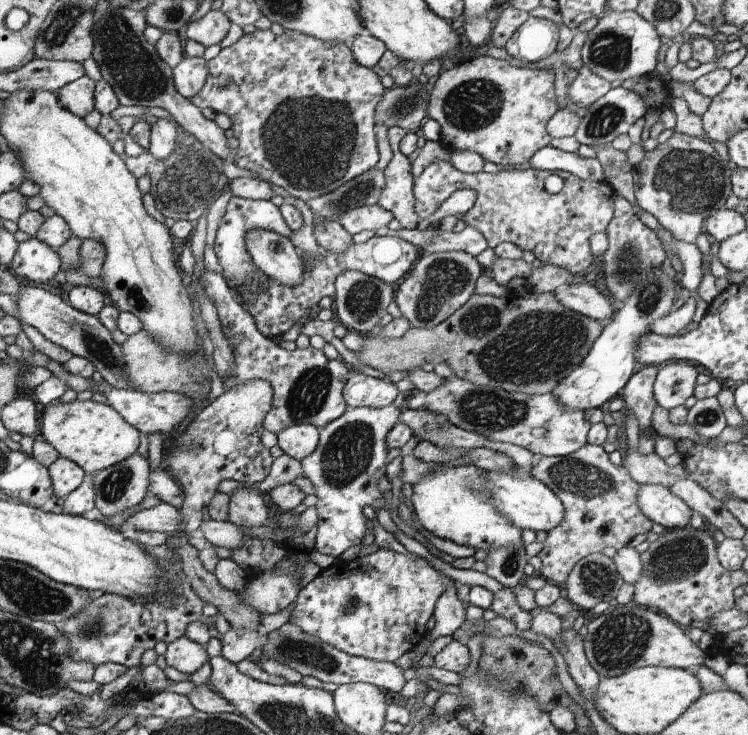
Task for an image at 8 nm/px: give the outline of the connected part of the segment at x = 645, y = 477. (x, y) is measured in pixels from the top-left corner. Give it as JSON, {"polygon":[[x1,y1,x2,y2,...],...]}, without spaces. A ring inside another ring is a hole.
{"polygon":[[627,414,627,422,623,425,624,437,628,444,628,452,622,466,628,470,630,478,640,485,662,484,671,488,680,480,690,479,690,472,684,464,670,467,656,452,642,456,638,452,640,433,636,416]]}

